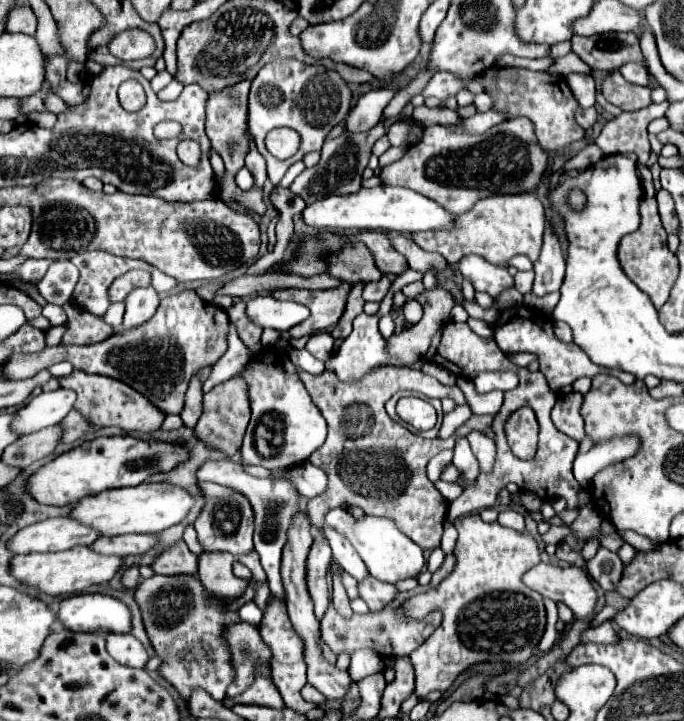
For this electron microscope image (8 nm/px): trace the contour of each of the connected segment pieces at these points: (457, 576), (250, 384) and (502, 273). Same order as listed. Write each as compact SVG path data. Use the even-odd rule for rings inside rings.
M469 514L461 516L459 520L453 522L453 526L459 532L457 546L455 546L455 556L457 556L457 566L447 576L437 588L431 588L429 592L417 594L409 600L405 600L397 612L405 618L411 620L423 620L429 612L439 610L443 614L441 626L417 648L411 652L411 662L415 668L415 694L419 698L427 696L433 690L445 692L457 674L465 670L469 664L475 662L513 662L513 664L527 664L527 660L537 652L537 644L543 636L545 630L545 606L541 594L535 590L529 590L523 586L521 576L529 568L541 562L539 558L539 546L533 540L529 532L515 532L513 528L505 528L499 522L483 522L479 514Z
M267 348L267 352L245 364L237 372L237 376L245 380L251 402L251 422L241 446L241 456L245 462L251 460L251 464L259 464L265 468L293 466L299 460L307 460L311 452L325 442L325 418L305 390L305 384L299 378L295 364L289 360L287 350ZM265 360L265 366L257 366L257 362Z
M465 256L459 262L463 276L469 276L477 292L487 292L493 298L499 298L501 292L513 288L513 278L507 268L499 268L483 260L481 256Z

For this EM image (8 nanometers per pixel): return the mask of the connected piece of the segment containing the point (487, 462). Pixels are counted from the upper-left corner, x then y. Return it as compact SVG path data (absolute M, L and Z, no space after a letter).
M479 430L469 432L469 434L467 434L467 440L469 440L469 444L471 444L473 454L475 454L477 460L479 460L481 470L489 472L491 466L493 466L493 460L495 460L495 444L493 444L493 440L491 440L489 436L485 436L483 432L479 432Z

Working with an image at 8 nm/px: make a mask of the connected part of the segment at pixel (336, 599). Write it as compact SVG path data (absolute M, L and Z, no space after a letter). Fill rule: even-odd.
M339 576L333 578L333 606L335 606L335 610L341 612L345 618L351 618L351 616L353 616L353 610L351 610L351 606L349 606L349 598L347 598L347 594L345 594L345 588L343 588L341 580L339 580Z

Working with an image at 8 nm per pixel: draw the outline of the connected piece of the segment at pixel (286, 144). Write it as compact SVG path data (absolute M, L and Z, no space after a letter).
M276 128L267 134L265 145L273 156L285 160L297 152L299 134L291 128Z

